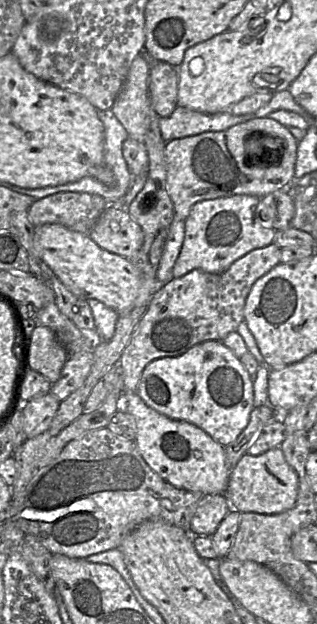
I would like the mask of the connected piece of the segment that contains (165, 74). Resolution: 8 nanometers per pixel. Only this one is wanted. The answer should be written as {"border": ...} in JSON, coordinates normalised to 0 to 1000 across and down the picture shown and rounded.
{"border":[[[524,98],[476,103],[467,144],[476,170],[498,186],[536,186],[565,168],[562,135],[562,107]]]}

